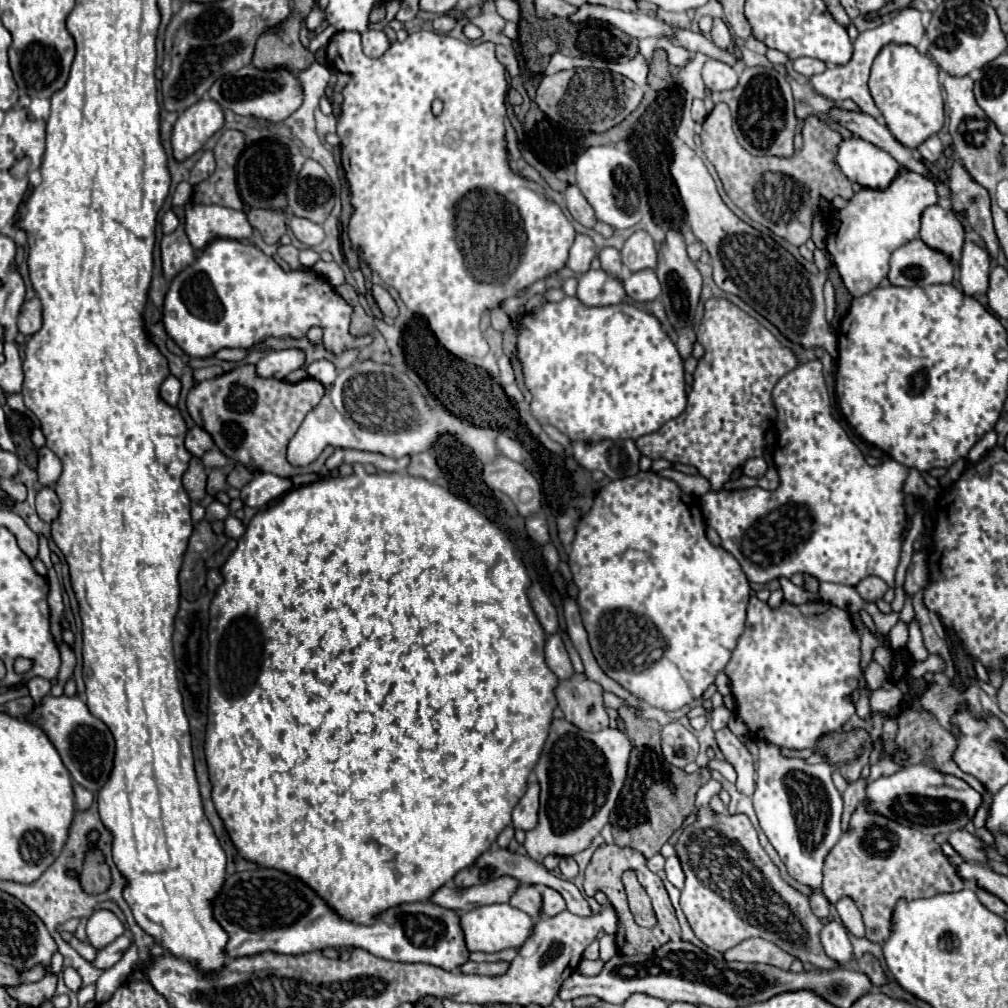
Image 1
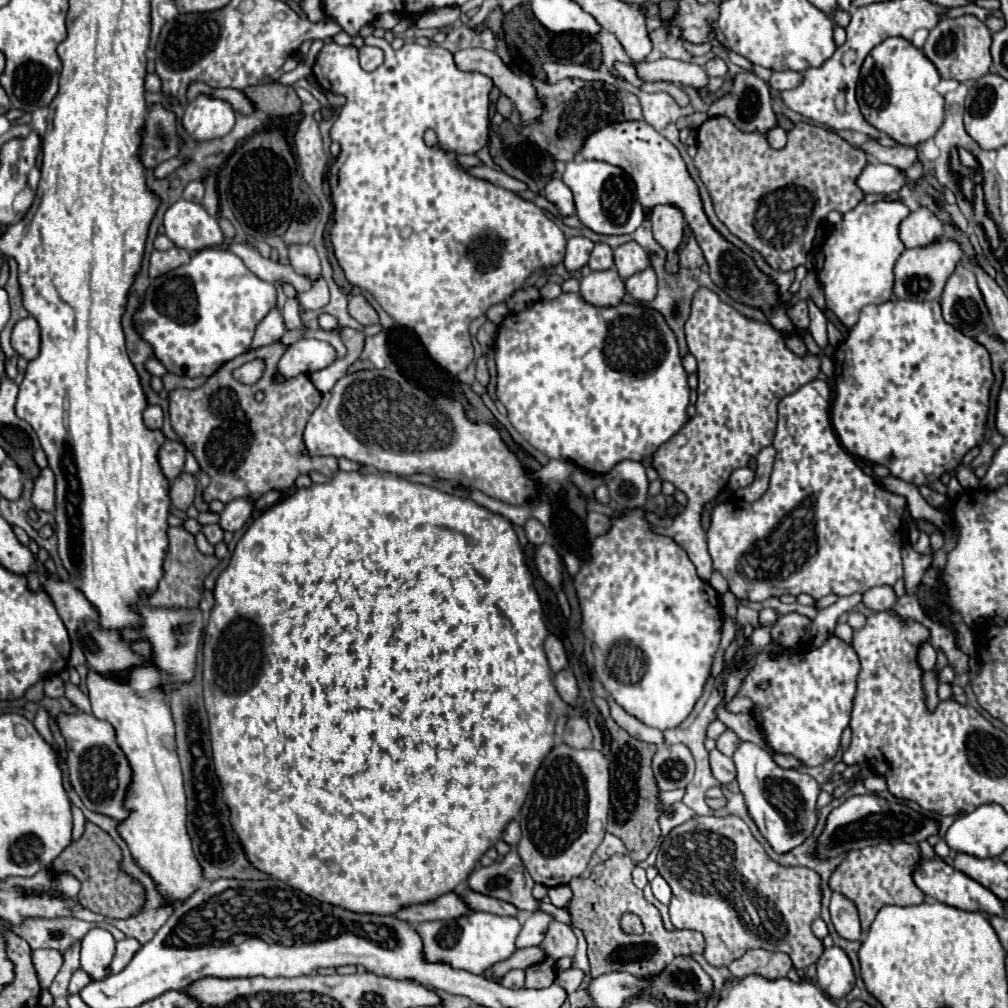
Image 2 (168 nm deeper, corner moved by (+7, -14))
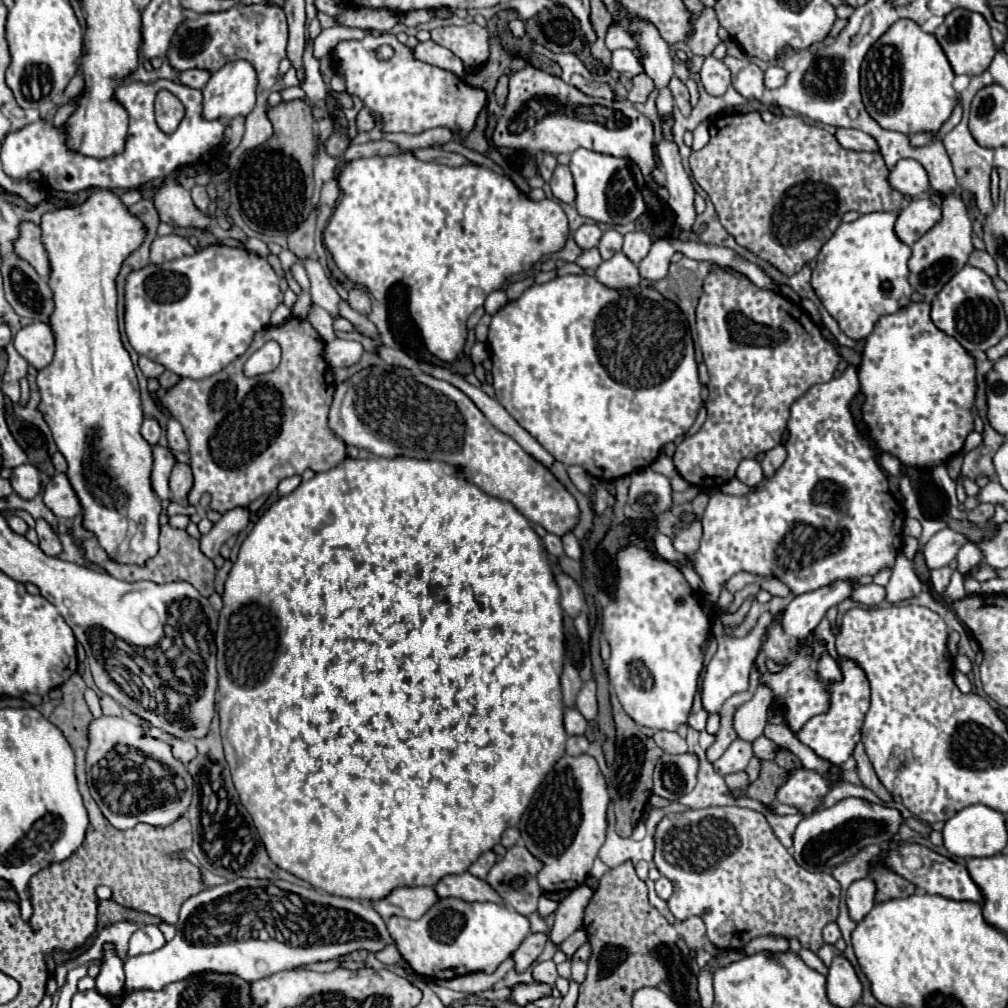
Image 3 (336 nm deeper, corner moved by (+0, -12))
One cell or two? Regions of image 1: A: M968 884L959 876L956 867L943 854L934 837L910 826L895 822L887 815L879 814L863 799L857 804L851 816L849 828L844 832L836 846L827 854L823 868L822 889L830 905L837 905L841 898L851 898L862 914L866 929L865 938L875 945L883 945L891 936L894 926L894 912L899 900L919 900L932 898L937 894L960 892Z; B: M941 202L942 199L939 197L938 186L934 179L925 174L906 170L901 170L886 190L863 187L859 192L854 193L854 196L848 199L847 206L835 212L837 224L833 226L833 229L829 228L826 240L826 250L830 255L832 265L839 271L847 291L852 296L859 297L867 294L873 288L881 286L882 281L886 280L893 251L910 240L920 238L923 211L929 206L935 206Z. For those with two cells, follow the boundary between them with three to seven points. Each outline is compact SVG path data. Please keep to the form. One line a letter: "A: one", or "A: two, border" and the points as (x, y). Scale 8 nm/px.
A: one
B: one

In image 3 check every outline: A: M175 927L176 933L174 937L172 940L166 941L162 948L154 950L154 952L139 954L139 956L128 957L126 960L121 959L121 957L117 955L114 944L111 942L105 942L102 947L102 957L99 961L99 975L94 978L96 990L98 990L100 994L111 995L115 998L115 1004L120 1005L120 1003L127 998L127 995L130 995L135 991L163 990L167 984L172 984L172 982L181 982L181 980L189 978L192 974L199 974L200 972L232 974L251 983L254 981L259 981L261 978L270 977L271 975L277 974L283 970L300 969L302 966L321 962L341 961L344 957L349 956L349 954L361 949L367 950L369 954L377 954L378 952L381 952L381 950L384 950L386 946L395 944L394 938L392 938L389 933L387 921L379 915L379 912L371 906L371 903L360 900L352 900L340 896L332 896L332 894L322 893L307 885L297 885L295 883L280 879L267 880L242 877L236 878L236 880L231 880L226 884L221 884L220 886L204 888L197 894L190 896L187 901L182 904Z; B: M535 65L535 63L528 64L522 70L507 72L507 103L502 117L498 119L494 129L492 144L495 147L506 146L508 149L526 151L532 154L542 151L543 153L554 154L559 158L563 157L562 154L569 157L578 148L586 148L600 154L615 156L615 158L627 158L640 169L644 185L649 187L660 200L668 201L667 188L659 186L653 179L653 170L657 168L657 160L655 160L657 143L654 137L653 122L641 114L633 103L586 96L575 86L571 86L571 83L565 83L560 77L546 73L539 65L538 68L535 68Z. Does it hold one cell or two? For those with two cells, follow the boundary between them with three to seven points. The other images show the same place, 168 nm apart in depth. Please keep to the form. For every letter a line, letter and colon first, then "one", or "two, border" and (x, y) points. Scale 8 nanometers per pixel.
A: two, border (124, 960), (124, 983), (118, 997), (121, 1001)
B: one

